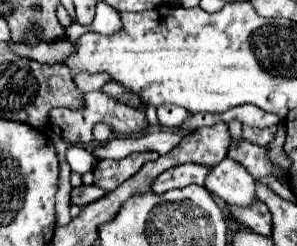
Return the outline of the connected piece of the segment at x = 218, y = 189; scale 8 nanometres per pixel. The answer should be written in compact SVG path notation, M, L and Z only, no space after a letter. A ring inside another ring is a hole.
M229 157L213 167L205 187L211 195L223 199L227 205L249 207L257 201L253 175L241 163Z

